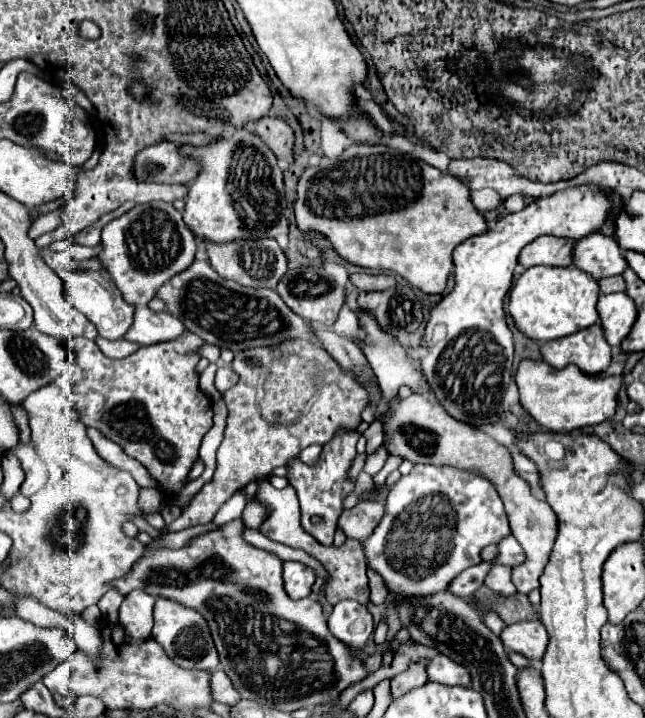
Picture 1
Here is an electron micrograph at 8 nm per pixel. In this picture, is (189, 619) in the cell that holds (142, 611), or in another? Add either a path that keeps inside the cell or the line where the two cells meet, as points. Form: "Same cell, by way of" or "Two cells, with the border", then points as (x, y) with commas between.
Two cells, with the border (151, 637), (154, 625), (153, 607), (155, 604), (155, 597)

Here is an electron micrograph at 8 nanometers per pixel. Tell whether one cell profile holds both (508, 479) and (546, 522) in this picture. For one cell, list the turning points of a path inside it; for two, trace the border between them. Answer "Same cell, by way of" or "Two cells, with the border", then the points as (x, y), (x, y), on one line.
Same cell, by way of (526, 500)

